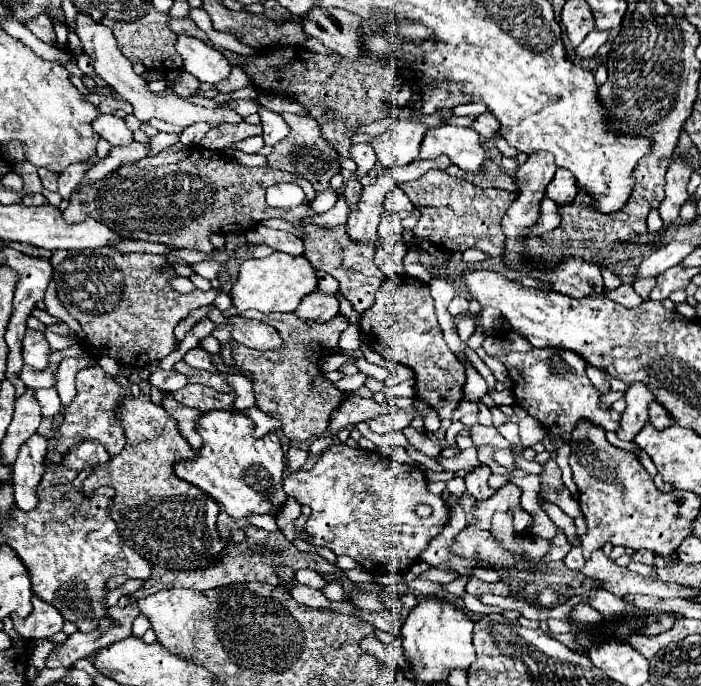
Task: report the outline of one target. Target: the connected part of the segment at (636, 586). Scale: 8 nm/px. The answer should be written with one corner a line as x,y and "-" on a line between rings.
602,549
592,552
592,558
584,566
584,574
588,578
598,580
602,588
606,588
618,598
626,594
646,594
656,598
684,598
680,596
680,588
676,588
676,584
664,584
654,578
632,574
626,568
620,568
608,556
604,556

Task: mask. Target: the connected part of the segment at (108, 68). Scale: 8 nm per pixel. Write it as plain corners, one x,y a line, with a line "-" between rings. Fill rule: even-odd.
78,12
78,30
76,32
78,32
80,40
82,40
84,52
90,54
90,58
94,60
94,72
96,72
96,76
100,76
102,80
106,80
126,102
132,104
134,116
140,122
148,122
152,118
158,118
158,120
164,120
168,124
176,124
176,126
182,126
182,128
198,124
198,122
208,122
212,128
218,128
222,124
240,124
244,120
232,108
202,108
202,106
196,106
192,102
182,100
176,94
170,94
170,96
152,94
148,90
148,86
146,86
146,80
132,70
132,62
126,56
122,56
122,52
116,48
116,40
112,36
112,30
106,28
104,24
100,24
100,22
90,20
82,12

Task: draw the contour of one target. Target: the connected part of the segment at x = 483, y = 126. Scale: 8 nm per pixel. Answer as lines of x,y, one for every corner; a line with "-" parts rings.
484,112
476,118
476,122
472,124
472,128
484,138
484,140
490,140
496,132
498,132
498,120
490,114
490,112

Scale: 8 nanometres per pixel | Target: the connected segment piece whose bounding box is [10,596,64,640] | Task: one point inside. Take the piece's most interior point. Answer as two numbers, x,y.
45,620

